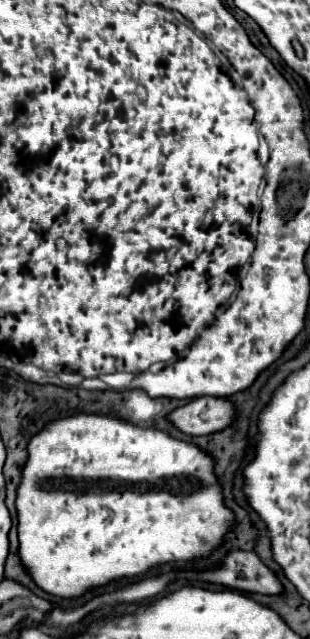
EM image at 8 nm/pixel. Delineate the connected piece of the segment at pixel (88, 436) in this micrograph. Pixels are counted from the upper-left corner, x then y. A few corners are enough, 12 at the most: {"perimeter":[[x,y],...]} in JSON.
{"perimeter":[[47,424],[17,488],[45,592],[209,554],[233,524],[195,444]]}

